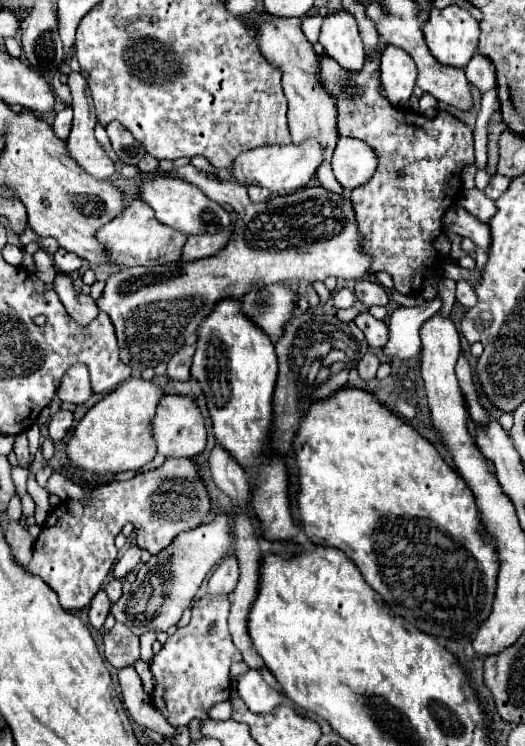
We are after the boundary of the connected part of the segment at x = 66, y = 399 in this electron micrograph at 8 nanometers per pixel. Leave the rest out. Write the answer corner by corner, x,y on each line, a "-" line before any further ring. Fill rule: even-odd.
74,365
70,367
60,385
58,385
58,397
62,403
74,403
74,405
80,405
80,403
86,403
92,395
92,389
90,389
90,375
88,375
88,367
86,365

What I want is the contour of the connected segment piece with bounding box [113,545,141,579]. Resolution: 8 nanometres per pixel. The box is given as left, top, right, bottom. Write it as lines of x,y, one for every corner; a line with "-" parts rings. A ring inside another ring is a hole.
137,545
132,546
126,556
123,556
114,566
114,577
120,579
131,572
134,566
140,561
141,550

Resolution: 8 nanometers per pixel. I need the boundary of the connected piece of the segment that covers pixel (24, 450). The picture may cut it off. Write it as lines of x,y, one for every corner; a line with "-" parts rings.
20,433
14,437
14,445
12,445
12,451
18,459
18,465
26,469
28,465
28,455
30,455
30,449
28,449
28,439
26,439
26,433

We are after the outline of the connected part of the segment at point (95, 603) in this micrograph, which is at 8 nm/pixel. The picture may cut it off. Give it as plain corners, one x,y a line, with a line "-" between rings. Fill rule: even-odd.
100,589
88,607
88,617
90,617
90,623
94,629
100,629
104,625
108,611
110,611
110,599
108,599
106,591

